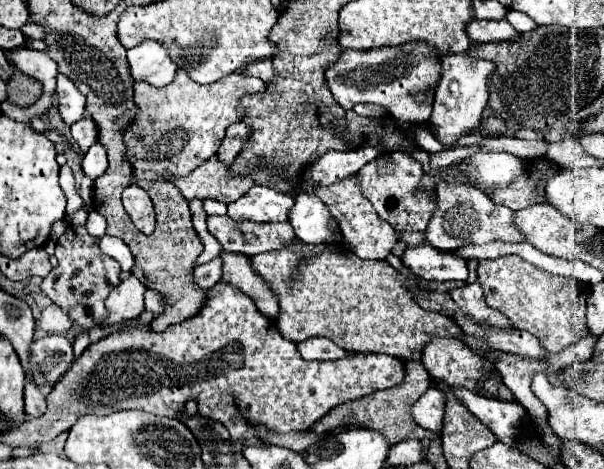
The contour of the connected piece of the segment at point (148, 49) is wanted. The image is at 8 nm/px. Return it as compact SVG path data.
M151 40L127 50L127 62L135 82L147 82L155 88L169 84L177 70L177 66L167 56L167 48Z

